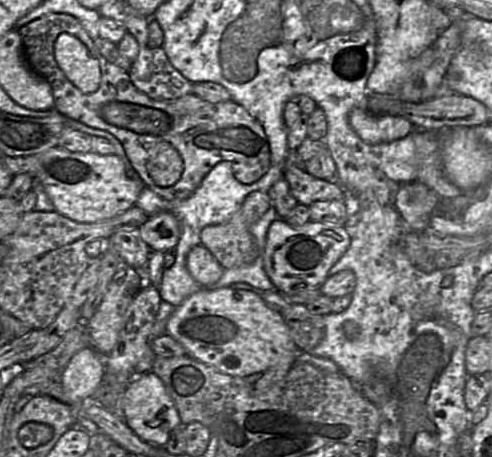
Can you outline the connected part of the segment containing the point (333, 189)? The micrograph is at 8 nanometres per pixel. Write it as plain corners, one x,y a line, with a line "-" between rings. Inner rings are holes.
285,160
284,178
289,184
292,196
298,203
310,206
317,200
346,201
348,190
341,184
316,178
303,168
290,164

